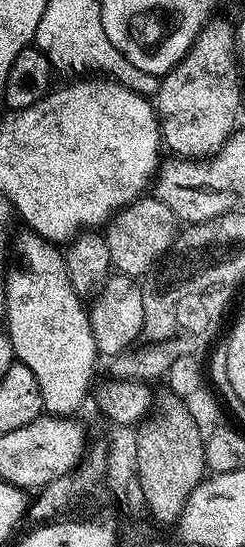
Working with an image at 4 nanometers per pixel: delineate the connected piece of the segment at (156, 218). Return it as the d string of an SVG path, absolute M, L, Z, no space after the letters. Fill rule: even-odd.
M154 196L136 198L134 202L115 211L110 221L106 223L105 237L109 244L112 267L132 280L146 275L175 243L176 233L175 213L160 198Z

